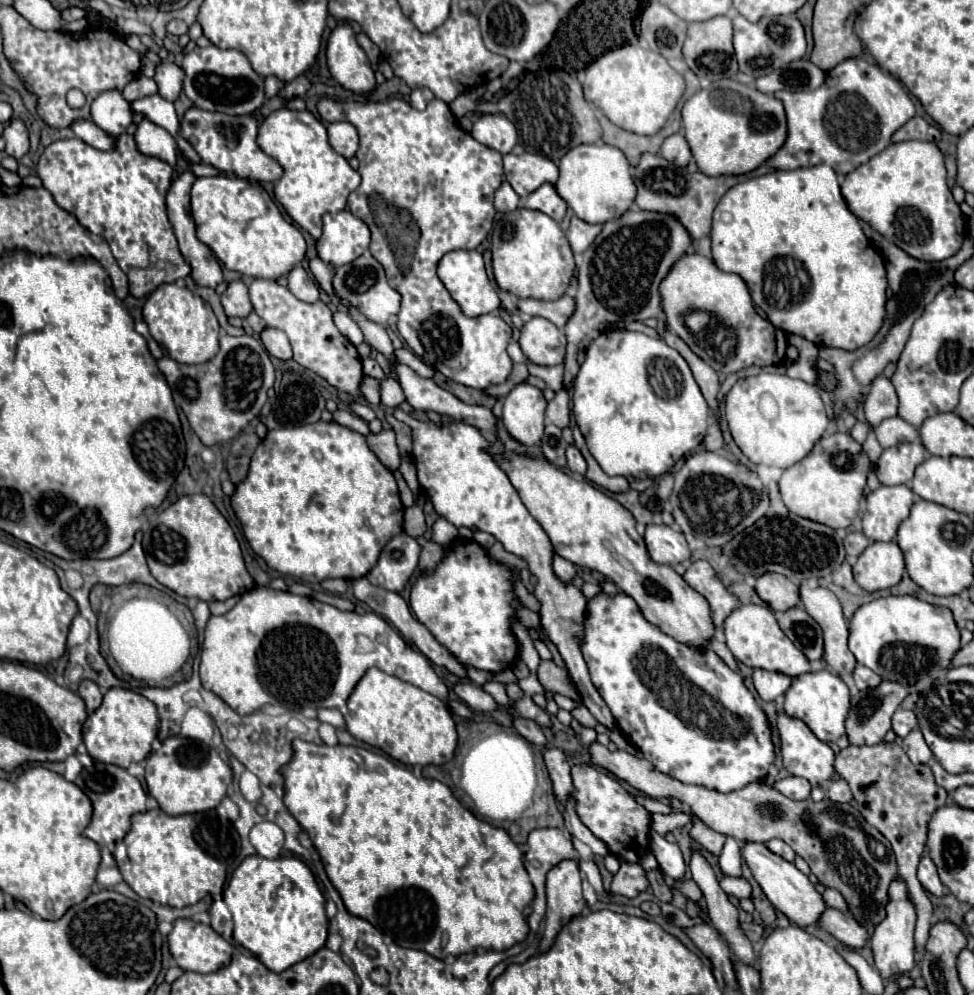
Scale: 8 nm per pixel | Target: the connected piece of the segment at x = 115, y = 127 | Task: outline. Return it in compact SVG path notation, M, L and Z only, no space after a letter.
M105 91L91 105L93 123L107 135L121 135L131 125L131 103L119 91Z

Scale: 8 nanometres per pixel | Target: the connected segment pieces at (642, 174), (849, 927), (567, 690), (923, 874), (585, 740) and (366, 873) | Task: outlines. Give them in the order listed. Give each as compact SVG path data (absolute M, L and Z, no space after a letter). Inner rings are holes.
M643 153L641 161L637 167L633 167L633 183L637 187L637 197L635 203L639 205L639 209L645 211L663 211L663 213L671 213L675 215L691 233L693 239L709 235L711 231L711 215L715 205L719 203L719 199L725 195L727 187L733 187L735 183L741 183L747 177L759 175L763 171L755 169L749 175L721 175L721 177L707 177L701 171L689 173L687 169L675 167L673 163L665 161L661 155L653 155L653 153Z
M827 907L821 915L817 925L821 929L825 929L827 933L831 933L835 939L839 939L843 945L859 949L863 945L867 945L867 929L859 927L859 923L855 923L855 919L851 919L851 915Z
M541 661L541 667L539 667L539 683L543 685L545 691L561 693L561 695L571 697L573 701L581 703L579 691L575 689L575 683L571 681L569 673L565 669L557 667L553 661Z
M927 855L921 857L919 869L917 869L917 877L919 877L921 885L923 885L929 893L933 893L933 895L937 895L937 897L943 895L943 883L941 883L941 879L939 879L939 875L937 875L937 869L935 869L933 861L931 861Z
M573 719L571 728L579 735L581 743L588 748L597 739L597 732L591 732L589 728L583 727L577 720Z
M295 739L293 743L293 757L287 765L281 767L281 775L285 779L285 805L289 813L297 819L303 831L307 831L309 839L313 841L323 867L327 871L327 877L331 879L333 887L339 891L339 895L349 913L361 919L367 919L375 929L379 929L383 935L389 935L399 947L407 949L419 949L425 951L437 959L443 959L445 955L461 955L477 949L495 949L503 951L513 947L515 943L521 943L527 933L527 921L525 921L525 907L529 907L535 891L531 887L529 875L523 867L523 853L519 847L509 839L507 831L497 829L481 819L477 819L471 811L467 811L451 793L447 785L435 779L417 779L409 769L399 767L397 763L385 759L383 755L377 755L363 747L353 745L335 745L329 747L325 743L309 743L303 739Z

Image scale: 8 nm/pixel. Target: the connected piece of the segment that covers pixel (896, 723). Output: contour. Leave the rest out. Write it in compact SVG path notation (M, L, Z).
M897 709L893 715L893 731L899 737L905 737L909 731L913 731L917 727L917 717L913 711L907 709Z

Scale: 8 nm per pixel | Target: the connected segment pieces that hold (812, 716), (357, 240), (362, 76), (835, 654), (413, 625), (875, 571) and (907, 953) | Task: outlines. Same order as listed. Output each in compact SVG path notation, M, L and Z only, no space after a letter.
M821 669L821 671L805 673L793 679L791 687L785 693L783 709L789 717L801 719L817 735L817 739L831 743L837 741L841 735L845 735L845 719L849 713L849 689L831 671Z
M343 209L323 215L323 235L317 239L317 255L335 269L355 261L369 247L369 227Z
M337 25L327 37L327 67L329 73L355 93L369 93L375 87L375 75L365 51L355 39L351 25Z
M801 583L799 597L807 613L821 625L825 637L825 655L823 659L835 673L853 673L855 657L847 647L847 619L843 617L841 605L833 591L825 587L807 587Z
M361 577L361 579L355 579L353 581L353 595L359 599L359 601L363 601L367 607L371 607L375 613L379 613L379 615L383 615L385 619L389 619L399 631L401 631L401 635L403 635L403 639L409 643L413 643L431 663L435 663L435 665L443 665L445 669L449 669L453 675L457 675L457 677L467 677L467 671L465 671L465 667L427 631L427 627L423 627L413 615L411 615L411 611L409 611L409 607L407 607L407 603L403 601L403 597L401 595L397 595L397 593L393 593L393 591L387 591L387 589L381 589L381 587L375 587L375 585L371 585L365 577Z
M895 541L871 543L853 565L853 577L865 591L889 589L905 573L903 553Z
M903 879L891 883L891 903L887 905L887 919L875 927L875 933L871 937L871 949L873 949L873 961L877 971L883 979L907 975L915 965L915 951L913 951L913 931L915 931L915 905L909 899L909 891Z

